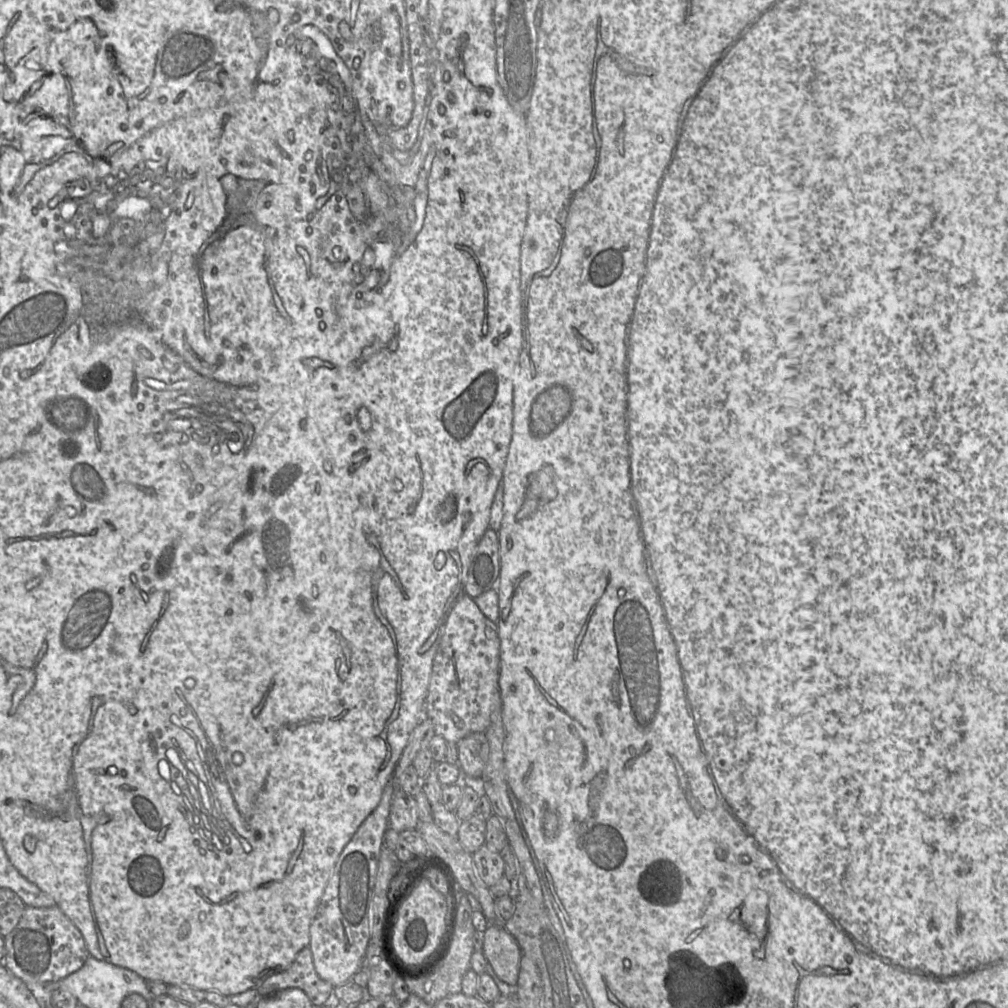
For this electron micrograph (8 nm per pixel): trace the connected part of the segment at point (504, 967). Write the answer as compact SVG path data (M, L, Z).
M489 924L486 929L483 955L497 977L510 986L516 986L522 952L516 939L502 924Z

